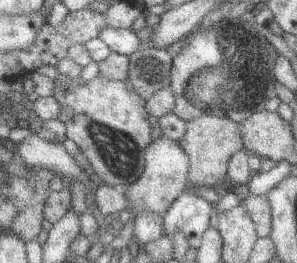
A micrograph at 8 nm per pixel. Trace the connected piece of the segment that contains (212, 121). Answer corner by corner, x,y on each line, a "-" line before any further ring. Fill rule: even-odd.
213,112
205,115
198,115
186,122
186,130
180,139
177,140
180,148
188,157
187,186
198,188
213,188
222,185
228,159
236,151
243,149
239,123

